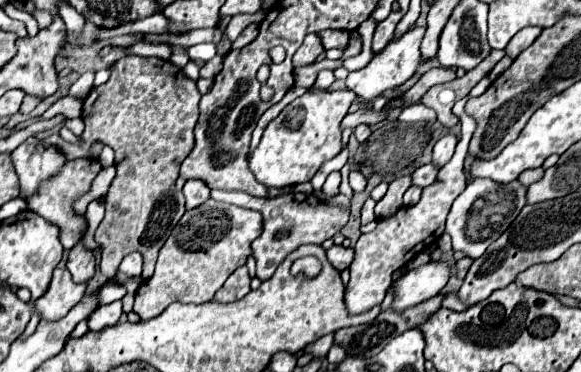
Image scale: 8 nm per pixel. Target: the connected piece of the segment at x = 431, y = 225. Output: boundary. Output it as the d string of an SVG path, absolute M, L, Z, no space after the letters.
M486 75L470 93L461 101L457 101L453 106L453 113L458 116L461 123L461 139L457 143L455 155L453 159L443 167L447 169L447 175L437 175L437 181L429 187L423 189L421 201L413 207L401 207L393 217L389 219L381 219L377 229L371 233L365 233L359 237L355 249L355 259L351 263L351 279L347 283L347 291L345 291L345 307L349 315L359 315L365 313L369 309L373 309L375 305L381 305L381 301L385 299L385 293L391 285L391 275L395 269L407 265L417 253L425 251L431 243L435 243L443 229L445 229L445 219L447 219L447 211L451 209L451 203L463 193L463 187L467 187L467 177L465 177L465 155L467 155L467 147L469 147L469 139L475 131L475 121L473 117L467 117L464 113L465 105L470 98L482 95L491 85L489 75Z

